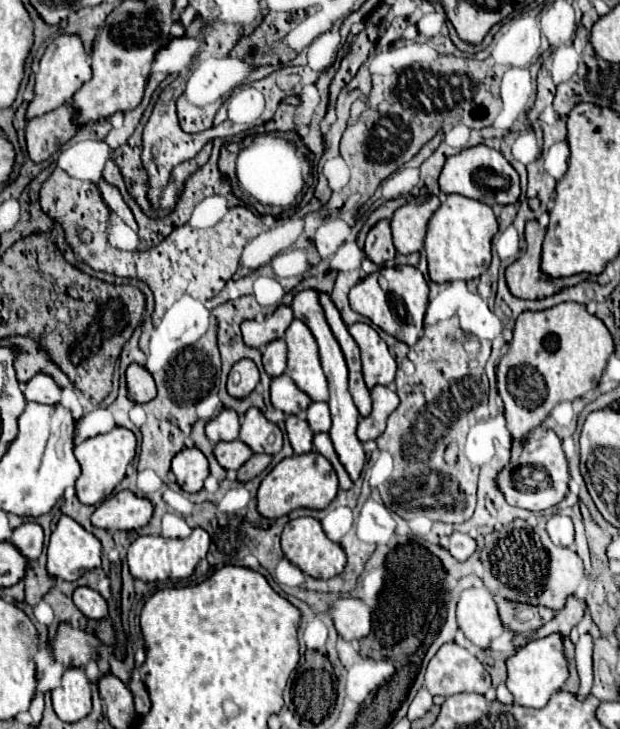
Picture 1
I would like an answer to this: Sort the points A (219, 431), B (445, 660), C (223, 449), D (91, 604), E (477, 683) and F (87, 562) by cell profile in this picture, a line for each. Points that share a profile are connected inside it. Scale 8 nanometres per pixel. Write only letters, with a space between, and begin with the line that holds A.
A
B E
C
D
F

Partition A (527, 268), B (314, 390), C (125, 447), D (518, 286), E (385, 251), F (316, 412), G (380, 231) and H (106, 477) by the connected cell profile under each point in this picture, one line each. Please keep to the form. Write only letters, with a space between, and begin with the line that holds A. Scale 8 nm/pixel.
A D
B
C H
E G
F

